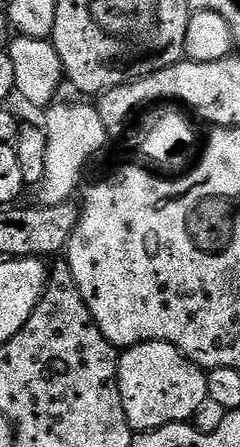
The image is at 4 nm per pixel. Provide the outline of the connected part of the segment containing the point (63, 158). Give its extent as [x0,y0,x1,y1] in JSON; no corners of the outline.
[38,101,110,206]

